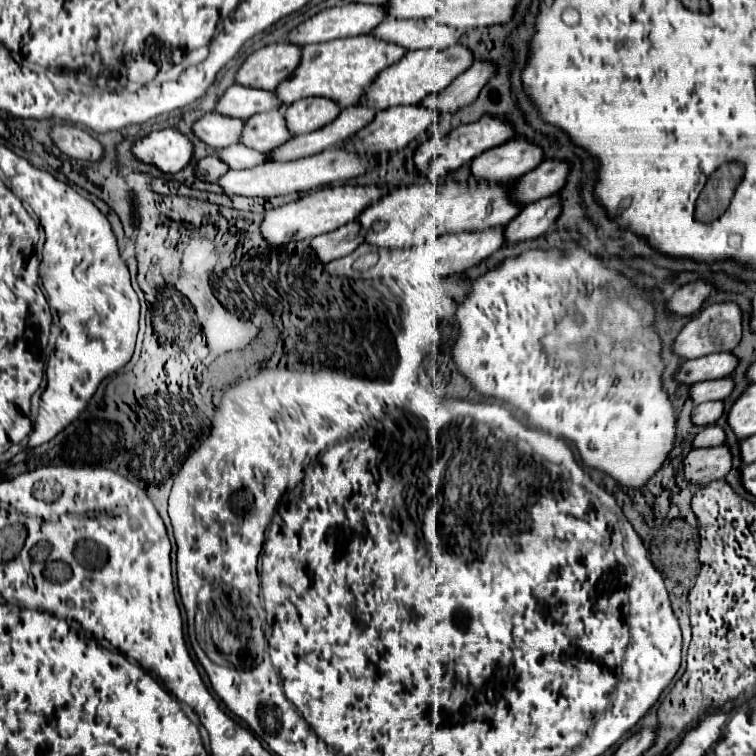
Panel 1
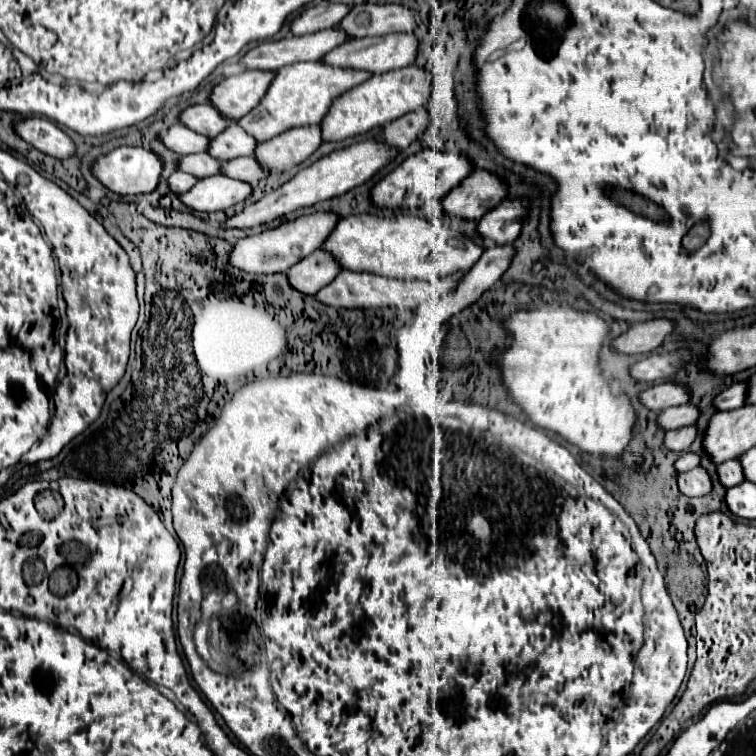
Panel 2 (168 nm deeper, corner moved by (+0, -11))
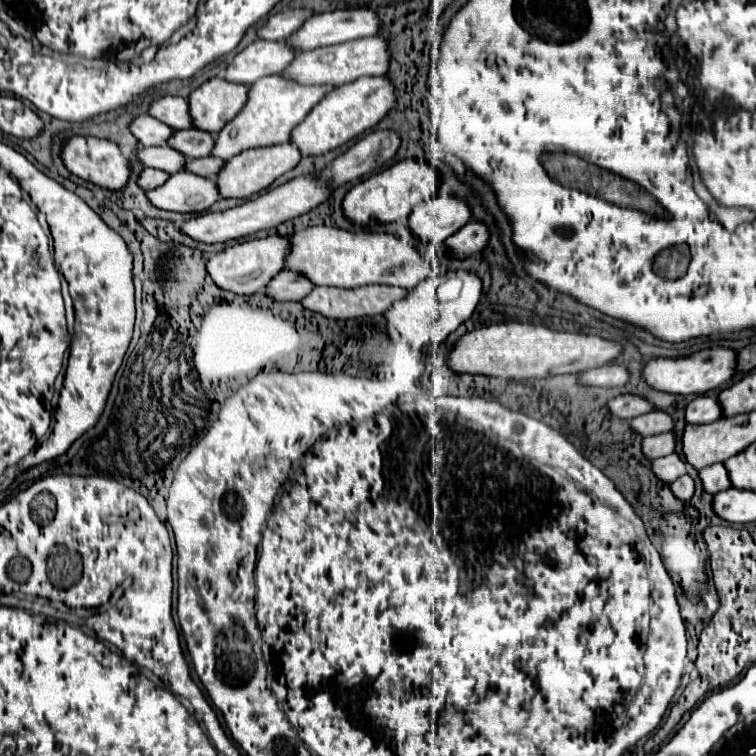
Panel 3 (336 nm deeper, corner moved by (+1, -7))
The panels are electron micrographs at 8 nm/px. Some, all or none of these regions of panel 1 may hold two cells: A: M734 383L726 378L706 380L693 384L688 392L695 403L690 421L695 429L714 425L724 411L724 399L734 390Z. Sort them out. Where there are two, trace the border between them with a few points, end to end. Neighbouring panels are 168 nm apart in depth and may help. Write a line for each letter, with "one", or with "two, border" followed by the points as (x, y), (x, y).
A: two, border (723, 401), (707, 400), (696, 405)

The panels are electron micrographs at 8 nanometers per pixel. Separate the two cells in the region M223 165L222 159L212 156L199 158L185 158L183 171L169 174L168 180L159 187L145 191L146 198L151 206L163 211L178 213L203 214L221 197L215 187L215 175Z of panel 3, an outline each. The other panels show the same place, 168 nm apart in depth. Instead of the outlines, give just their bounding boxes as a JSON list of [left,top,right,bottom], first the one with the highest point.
[[183,156,223,180],[145,171,221,214]]

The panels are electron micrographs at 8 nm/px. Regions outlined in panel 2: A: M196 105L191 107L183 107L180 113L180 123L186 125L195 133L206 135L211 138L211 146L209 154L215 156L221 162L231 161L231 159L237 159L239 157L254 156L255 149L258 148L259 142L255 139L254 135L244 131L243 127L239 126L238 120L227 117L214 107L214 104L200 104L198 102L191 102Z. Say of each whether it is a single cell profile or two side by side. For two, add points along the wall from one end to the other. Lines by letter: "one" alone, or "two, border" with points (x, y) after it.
A: two, border (237, 124), (230, 124), (211, 139)

